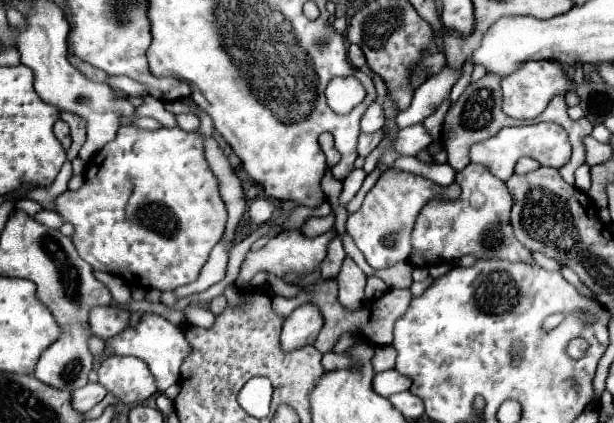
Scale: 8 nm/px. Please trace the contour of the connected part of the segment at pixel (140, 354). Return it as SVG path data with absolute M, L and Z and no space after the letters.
M152 313L142 315L138 325L134 325L132 329L126 329L124 335L116 335L114 339L106 339L106 347L114 355L134 355L134 357L142 359L150 367L152 375L156 377L158 389L162 393L180 379L180 365L182 365L184 357L190 353L190 345L186 341L182 329L172 325L164 317L152 315Z

